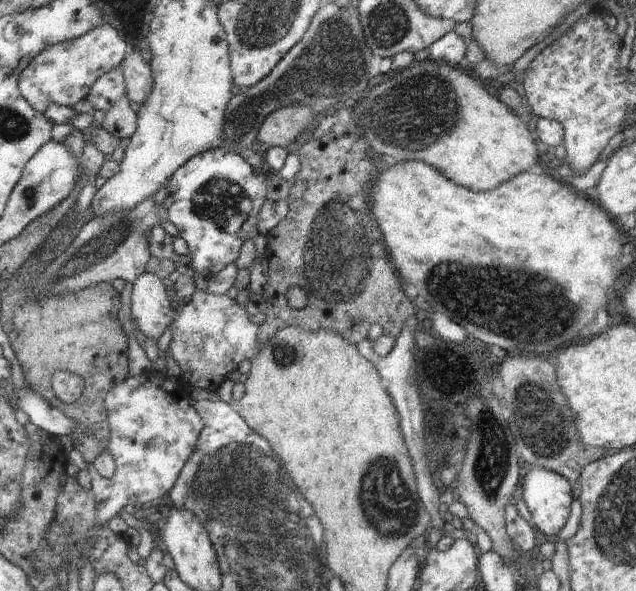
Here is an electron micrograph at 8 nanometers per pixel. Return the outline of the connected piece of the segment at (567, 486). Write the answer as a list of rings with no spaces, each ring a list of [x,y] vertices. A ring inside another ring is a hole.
[[[535,466],[531,469],[519,485],[518,496],[523,499],[531,512],[534,525],[541,533],[545,534],[549,540],[554,540],[560,529],[567,523],[571,513],[571,506],[574,500],[575,486],[570,484],[565,477],[550,469]]]

